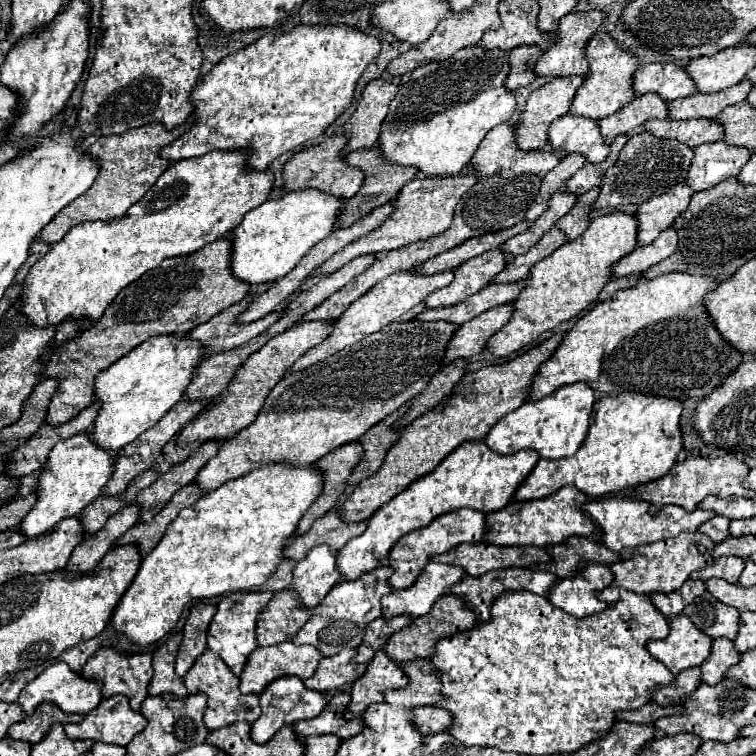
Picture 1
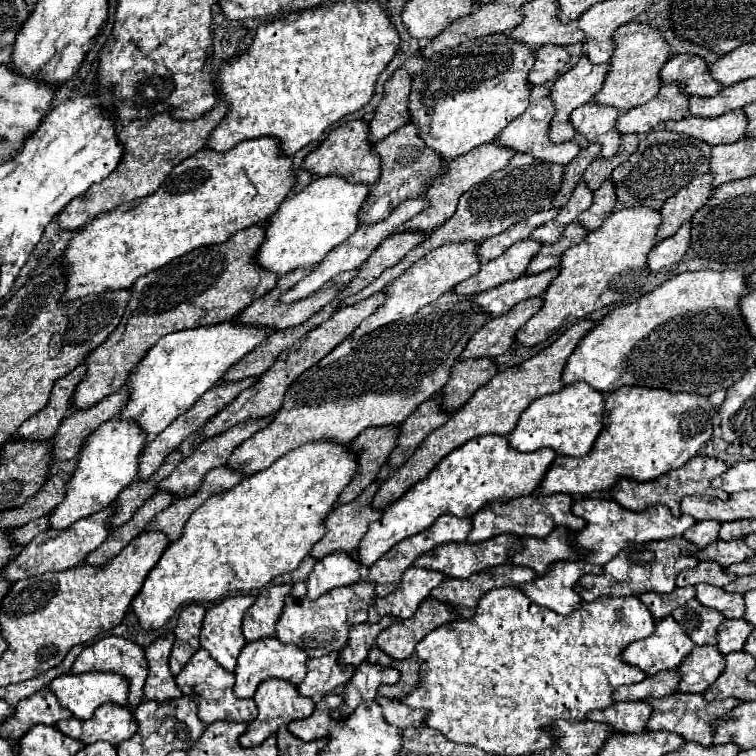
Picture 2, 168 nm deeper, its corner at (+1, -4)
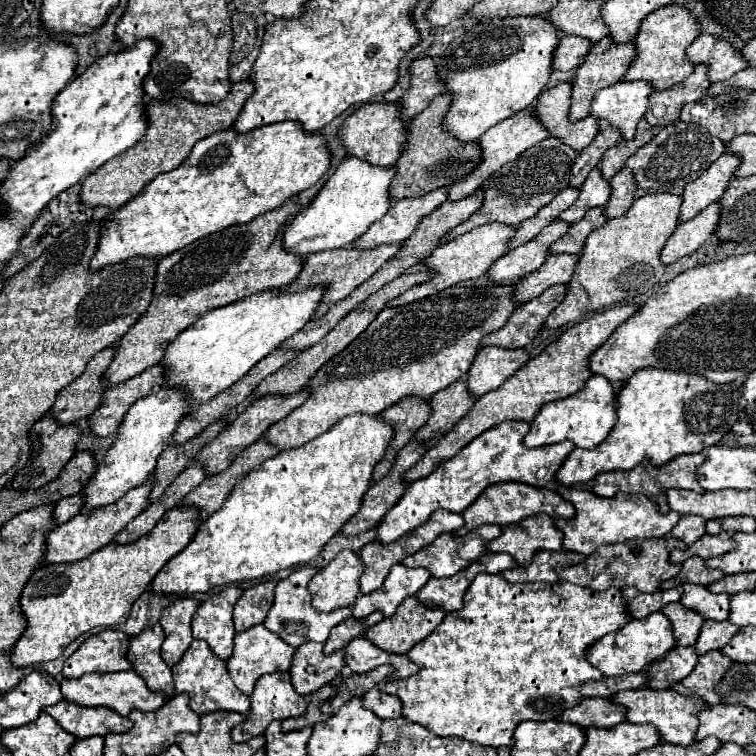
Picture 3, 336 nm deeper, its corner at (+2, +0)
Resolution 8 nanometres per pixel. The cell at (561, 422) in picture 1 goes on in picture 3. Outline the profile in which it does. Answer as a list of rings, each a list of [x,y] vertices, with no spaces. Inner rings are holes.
[[[591,376],[581,388],[581,392],[545,404],[533,418],[531,430],[525,434],[523,444],[535,448],[545,444],[555,444],[561,440],[571,440],[577,448],[595,448],[607,438],[615,420],[617,420],[615,394],[611,384],[603,376]]]

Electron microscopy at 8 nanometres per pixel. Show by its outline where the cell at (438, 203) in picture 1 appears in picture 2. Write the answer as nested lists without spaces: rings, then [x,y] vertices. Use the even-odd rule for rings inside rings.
[[[488,142],[488,144],[482,144],[482,146],[474,148],[474,150],[470,150],[464,156],[458,156],[458,158],[450,160],[446,164],[446,174],[442,178],[438,178],[438,182],[434,182],[434,186],[430,186],[430,190],[426,190],[426,198],[428,198],[430,206],[422,214],[418,214],[414,220],[410,220],[406,226],[400,226],[400,232],[402,230],[434,230],[434,228],[442,226],[456,212],[458,198],[466,190],[470,190],[474,184],[478,184],[484,178],[488,178],[492,172],[502,170],[510,162],[510,158],[514,154],[516,154],[514,148],[500,146],[498,142]]]

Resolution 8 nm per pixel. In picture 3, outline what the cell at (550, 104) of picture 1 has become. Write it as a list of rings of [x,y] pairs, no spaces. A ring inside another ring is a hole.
[[[603,38],[597,44],[591,46],[589,56],[585,56],[583,64],[577,68],[577,74],[571,80],[571,108],[569,108],[569,120],[571,122],[579,122],[581,118],[589,116],[589,104],[591,104],[593,94],[597,90],[601,90],[605,86],[611,86],[617,80],[621,80],[621,76],[625,74],[627,66],[631,64],[631,60],[635,56],[633,52],[635,52],[633,42],[625,42],[621,46],[615,46],[615,44],[611,44],[609,38]]]

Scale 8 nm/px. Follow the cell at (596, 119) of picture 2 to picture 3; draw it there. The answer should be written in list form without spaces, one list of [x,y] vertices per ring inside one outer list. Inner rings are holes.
[[[617,82],[599,90],[591,102],[591,116],[607,120],[609,126],[621,132],[621,140],[635,136],[637,122],[643,118],[653,88],[643,82]]]

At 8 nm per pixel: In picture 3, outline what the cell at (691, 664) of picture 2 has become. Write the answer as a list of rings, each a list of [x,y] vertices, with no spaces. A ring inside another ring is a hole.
[[[693,646],[673,648],[665,658],[661,658],[659,662],[655,662],[647,668],[649,688],[669,690],[675,682],[681,682],[683,678],[687,678],[695,670],[697,658],[699,656]]]

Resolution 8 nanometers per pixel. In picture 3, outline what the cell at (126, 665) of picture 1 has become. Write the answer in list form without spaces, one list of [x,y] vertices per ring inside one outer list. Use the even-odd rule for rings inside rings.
[[[101,630],[89,636],[79,650],[65,660],[63,676],[79,678],[85,672],[103,672],[103,668],[133,668],[127,658],[129,636],[119,630]]]

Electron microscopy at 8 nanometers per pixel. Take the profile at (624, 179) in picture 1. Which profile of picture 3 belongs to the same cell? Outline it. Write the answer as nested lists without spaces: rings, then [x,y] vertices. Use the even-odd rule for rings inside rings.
[[[675,122],[661,128],[661,132],[655,134],[651,142],[647,142],[633,156],[629,156],[625,162],[625,168],[633,170],[639,190],[681,194],[685,184],[691,180],[697,180],[723,154],[723,150],[725,150],[723,142],[711,136],[705,128],[697,124]]]

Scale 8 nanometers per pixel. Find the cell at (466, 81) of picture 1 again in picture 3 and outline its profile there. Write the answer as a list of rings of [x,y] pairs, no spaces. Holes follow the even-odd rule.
[[[491,18],[467,30],[465,34],[457,36],[447,50],[435,60],[437,64],[437,78],[445,84],[445,94],[451,96],[449,110],[443,118],[443,130],[459,138],[459,142],[475,142],[485,134],[489,128],[499,124],[501,120],[517,114],[519,110],[529,108],[541,90],[545,88],[551,76],[551,56],[557,46],[557,30],[543,18]]]

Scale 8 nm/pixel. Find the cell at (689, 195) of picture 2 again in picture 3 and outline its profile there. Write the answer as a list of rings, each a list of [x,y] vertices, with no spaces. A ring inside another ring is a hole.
[[[723,154],[717,162],[713,162],[697,180],[689,182],[681,194],[681,210],[679,222],[691,220],[703,208],[717,202],[725,192],[729,180],[733,178],[733,170],[739,166],[739,158],[733,154]]]

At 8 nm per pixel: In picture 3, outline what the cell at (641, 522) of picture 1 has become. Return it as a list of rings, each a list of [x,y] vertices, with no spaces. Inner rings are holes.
[[[559,486],[557,492],[575,506],[573,520],[557,520],[557,528],[563,532],[563,546],[571,552],[591,556],[603,544],[625,542],[629,538],[653,538],[665,536],[679,522],[681,514],[669,512],[661,514],[659,506],[641,494],[617,494],[613,498],[603,498],[587,490]]]

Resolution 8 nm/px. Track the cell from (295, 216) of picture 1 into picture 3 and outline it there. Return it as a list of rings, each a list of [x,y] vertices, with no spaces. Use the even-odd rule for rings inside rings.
[[[345,158],[323,184],[319,194],[309,202],[309,206],[301,208],[293,222],[285,228],[283,248],[301,258],[323,250],[347,248],[391,208],[389,182],[393,176],[393,168],[369,166],[361,158]]]

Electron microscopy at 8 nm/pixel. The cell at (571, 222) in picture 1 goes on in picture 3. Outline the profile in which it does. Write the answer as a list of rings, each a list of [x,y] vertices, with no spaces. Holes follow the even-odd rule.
[[[623,168],[609,180],[609,184],[611,184],[611,196],[609,196],[609,202],[603,206],[605,216],[607,218],[623,216],[629,210],[633,196],[637,192],[635,178],[629,168]]]

